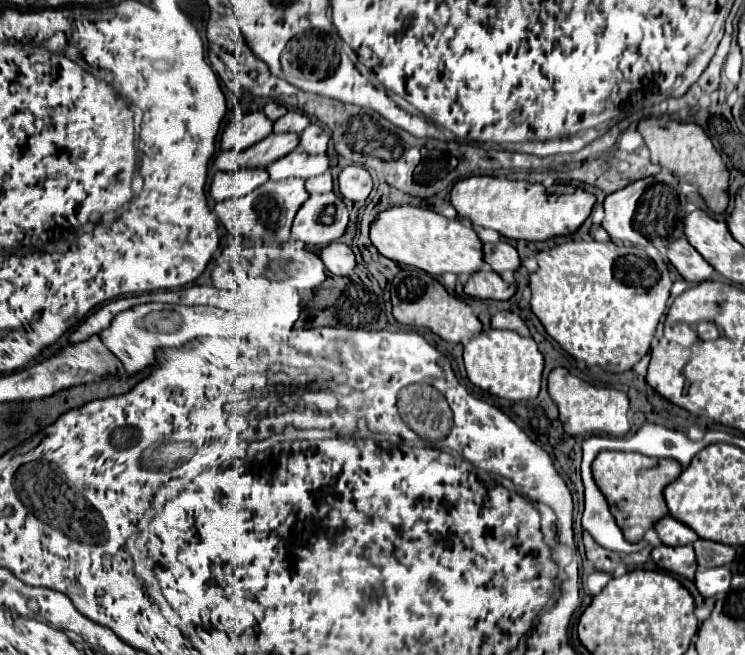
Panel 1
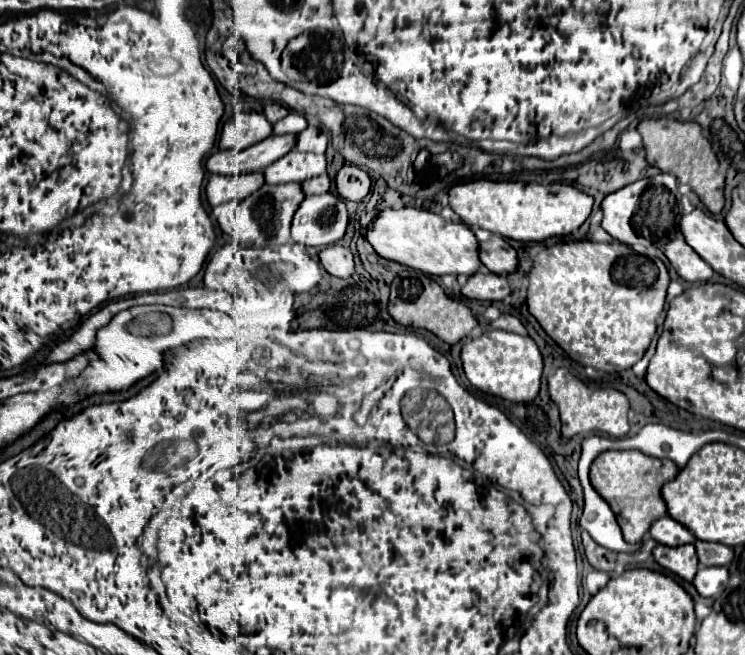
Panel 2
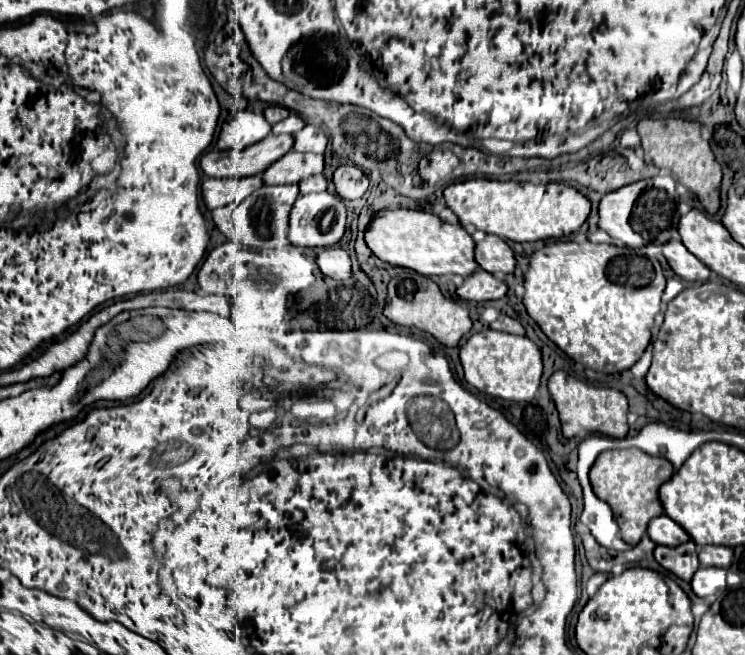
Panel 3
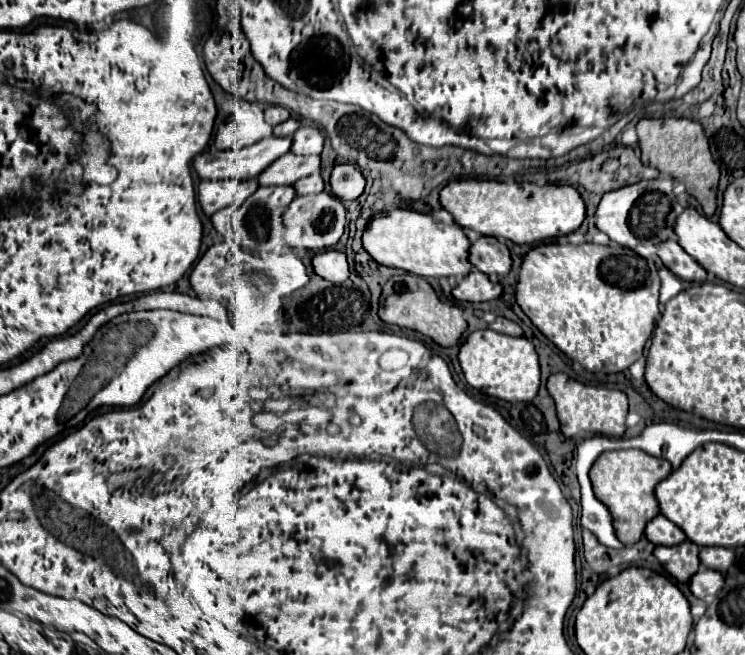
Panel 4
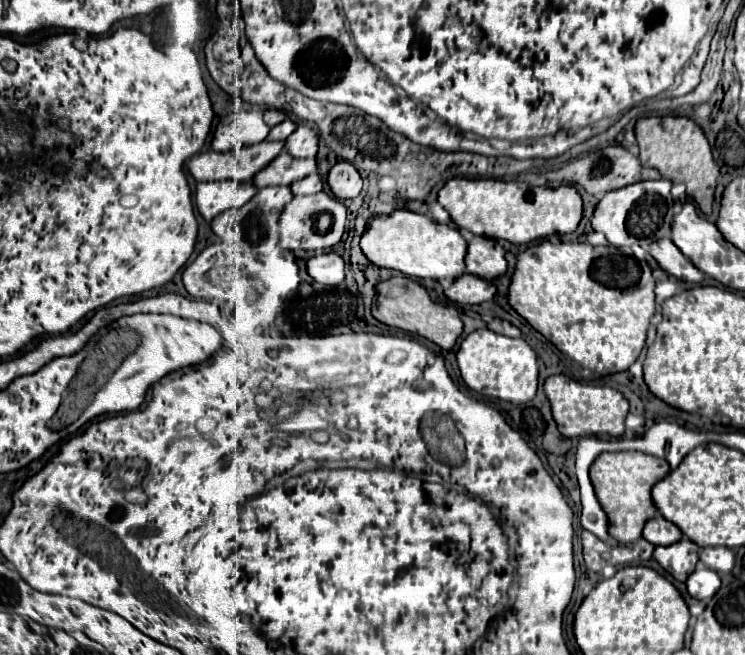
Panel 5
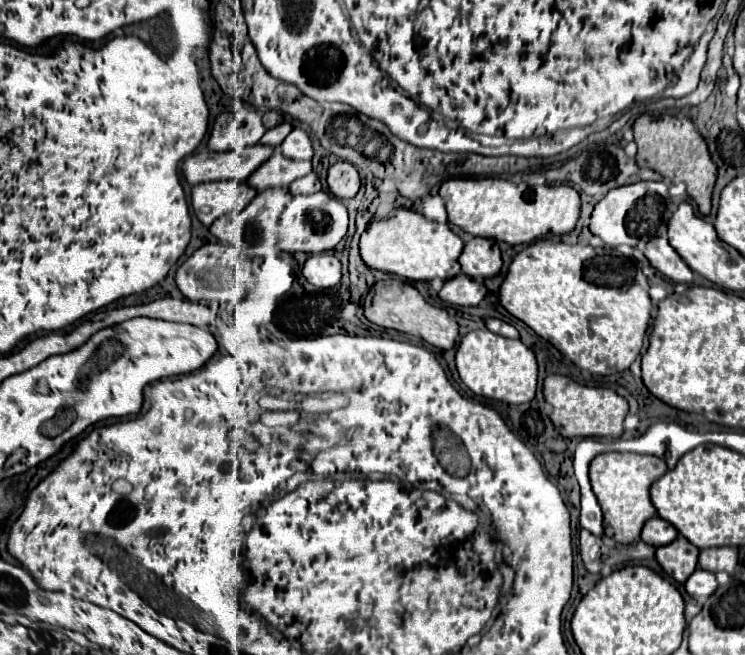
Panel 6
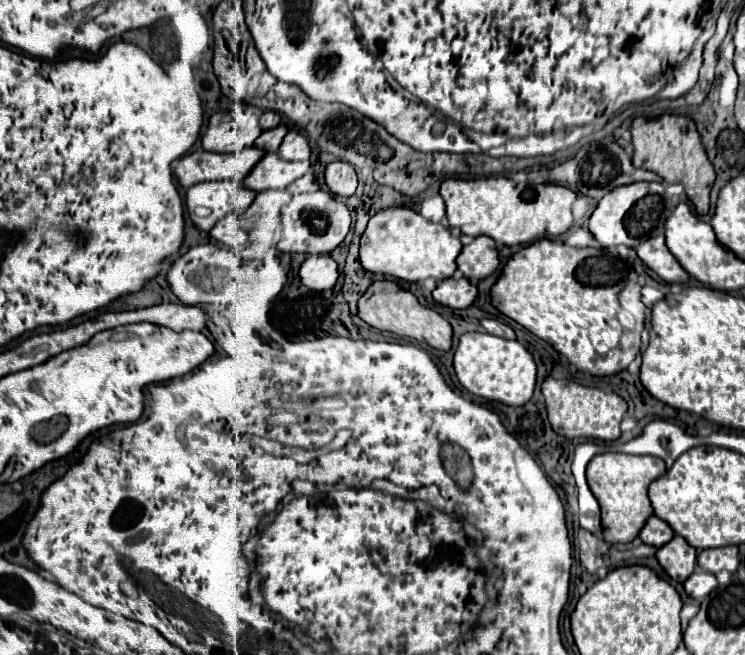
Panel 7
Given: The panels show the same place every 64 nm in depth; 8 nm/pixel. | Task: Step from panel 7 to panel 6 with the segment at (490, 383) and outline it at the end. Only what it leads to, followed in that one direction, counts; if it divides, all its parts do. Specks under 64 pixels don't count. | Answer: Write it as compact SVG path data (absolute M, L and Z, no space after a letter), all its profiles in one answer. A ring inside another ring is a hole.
M490 330L468 332L456 350L456 368L462 382L478 396L506 404L526 404L534 398L538 364L534 352L520 340L504 338Z

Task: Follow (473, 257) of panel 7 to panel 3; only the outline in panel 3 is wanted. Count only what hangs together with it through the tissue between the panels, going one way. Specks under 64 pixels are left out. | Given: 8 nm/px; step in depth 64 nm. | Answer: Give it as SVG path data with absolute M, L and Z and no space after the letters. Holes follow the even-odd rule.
M492 234L476 244L476 262L490 274L510 274L516 266L512 248Z

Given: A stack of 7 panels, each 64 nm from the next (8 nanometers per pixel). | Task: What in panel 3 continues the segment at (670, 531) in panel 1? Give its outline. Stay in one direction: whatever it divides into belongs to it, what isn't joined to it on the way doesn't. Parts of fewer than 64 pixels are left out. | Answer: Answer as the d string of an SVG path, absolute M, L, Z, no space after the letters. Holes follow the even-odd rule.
M664 514L650 522L648 536L650 536L652 542L664 544L664 546L676 546L676 544L684 544L684 542L690 540L688 532L680 524L676 524L668 516L664 516Z

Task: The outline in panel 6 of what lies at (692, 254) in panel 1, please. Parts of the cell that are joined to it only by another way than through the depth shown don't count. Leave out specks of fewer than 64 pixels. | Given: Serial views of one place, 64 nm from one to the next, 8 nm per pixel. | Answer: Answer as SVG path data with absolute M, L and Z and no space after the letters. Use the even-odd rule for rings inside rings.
M652 238L646 244L644 254L650 260L650 264L672 282L688 284L694 280L694 272L688 268L688 264L684 264L684 260L680 260L680 254L668 244L666 238Z

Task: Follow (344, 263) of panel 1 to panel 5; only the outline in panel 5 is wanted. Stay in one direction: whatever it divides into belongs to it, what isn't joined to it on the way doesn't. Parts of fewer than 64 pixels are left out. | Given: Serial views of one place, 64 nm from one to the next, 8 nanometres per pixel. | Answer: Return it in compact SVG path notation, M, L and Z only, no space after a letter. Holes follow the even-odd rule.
M322 252L322 254L316 254L308 260L308 274L316 280L316 282L322 282L322 284L328 284L328 286L336 286L340 284L346 274L344 274L344 260L340 254L336 252Z

